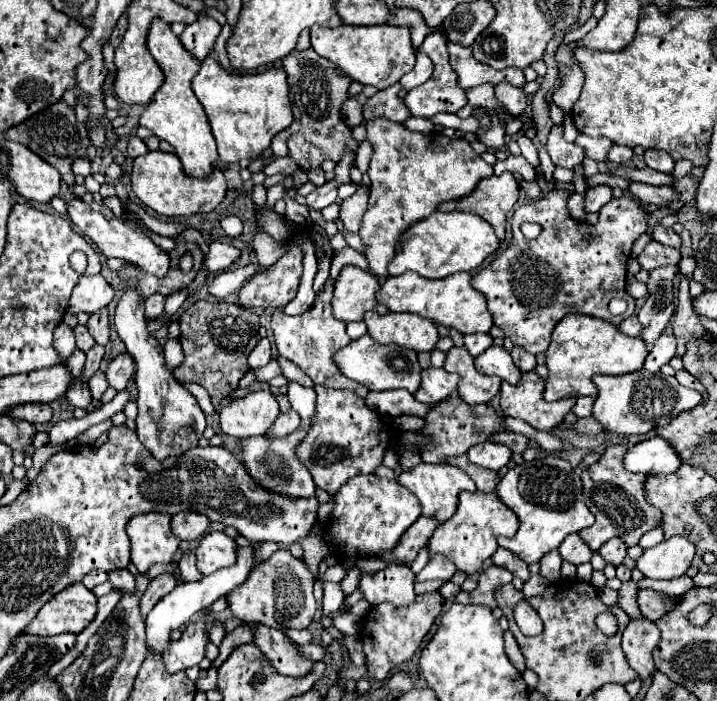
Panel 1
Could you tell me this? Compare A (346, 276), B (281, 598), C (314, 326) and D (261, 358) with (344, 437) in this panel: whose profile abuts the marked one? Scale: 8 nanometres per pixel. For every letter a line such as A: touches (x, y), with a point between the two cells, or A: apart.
A: apart
B: apart
C: touches (341, 388)
D: apart

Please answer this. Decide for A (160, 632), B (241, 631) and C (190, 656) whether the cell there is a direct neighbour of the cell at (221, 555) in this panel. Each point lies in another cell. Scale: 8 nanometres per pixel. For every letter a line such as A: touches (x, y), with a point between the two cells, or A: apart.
A: touches (224, 566)
B: apart
C: apart

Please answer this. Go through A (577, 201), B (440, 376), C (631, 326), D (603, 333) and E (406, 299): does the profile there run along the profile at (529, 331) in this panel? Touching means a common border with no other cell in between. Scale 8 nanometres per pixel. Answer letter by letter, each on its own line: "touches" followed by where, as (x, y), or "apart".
A: touches (568, 211)
B: apart
C: touches (625, 318)
D: touches (580, 313)
E: touches (484, 299)

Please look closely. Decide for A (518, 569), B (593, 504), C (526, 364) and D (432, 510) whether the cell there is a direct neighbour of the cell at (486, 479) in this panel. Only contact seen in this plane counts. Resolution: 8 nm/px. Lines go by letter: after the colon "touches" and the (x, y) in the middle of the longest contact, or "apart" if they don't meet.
A: apart
B: apart
C: apart
D: touches (465, 472)

